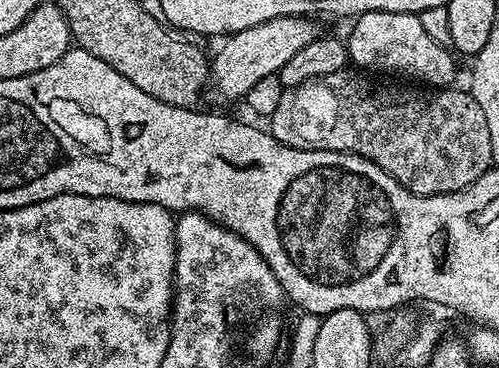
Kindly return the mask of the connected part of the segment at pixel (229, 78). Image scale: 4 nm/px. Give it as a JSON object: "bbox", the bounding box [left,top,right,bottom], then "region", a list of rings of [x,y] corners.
{"bbox":[211,18,320,99],"region":[[[277,18],[229,35],[218,55],[212,58],[211,77],[213,83],[216,82],[217,92],[222,96],[245,99],[246,93],[263,76],[277,74],[288,60],[292,60],[292,56],[296,56],[296,52],[300,52],[300,48],[312,44],[312,40],[319,37],[320,30],[309,22],[306,18]]]}

